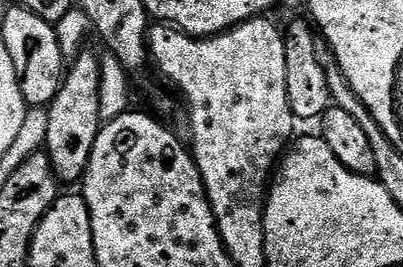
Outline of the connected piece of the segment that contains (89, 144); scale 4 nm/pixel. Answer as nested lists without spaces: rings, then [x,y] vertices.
[[[89,50],[81,51],[71,61],[64,77],[64,85],[58,90],[52,103],[47,105],[48,125],[44,148],[48,153],[57,178],[65,185],[83,181],[84,172],[94,150],[94,142],[102,127],[100,115],[100,82],[102,79],[102,60]]]

